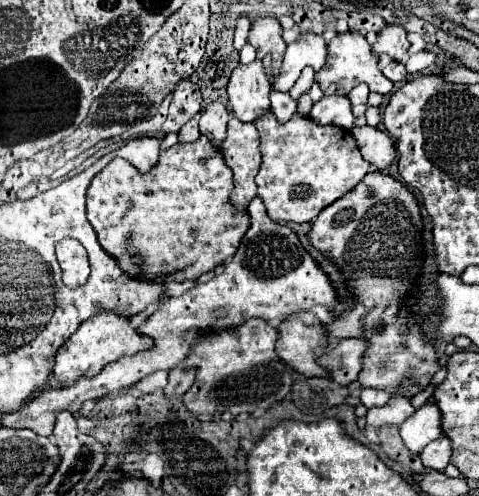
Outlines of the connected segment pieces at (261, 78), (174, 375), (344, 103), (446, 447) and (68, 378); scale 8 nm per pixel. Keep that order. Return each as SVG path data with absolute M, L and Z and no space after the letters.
M262 61L238 65L228 79L230 109L240 121L254 121L270 109L270 81L264 75Z
M184 367L172 369L170 377L168 377L168 385L164 387L164 393L170 399L184 395L190 389L190 385L194 383L194 373L196 373L194 367L190 367L190 369L184 369Z
M324 95L320 101L312 105L310 117L314 121L326 123L326 125L338 125L342 129L352 129L354 127L354 115L350 111L350 99L344 95Z
M438 437L436 441L432 441L430 445L426 445L420 453L424 467L434 469L434 471L444 471L444 467L450 463L452 457L452 445L448 437Z
M96 313L88 321L84 321L76 333L62 345L56 353L56 365L54 365L54 377L60 383L74 383L82 377L94 377L98 375L108 363L118 361L124 355L136 355L140 351L146 351L154 345L150 337L144 337L132 327L128 317L116 315L116 313Z

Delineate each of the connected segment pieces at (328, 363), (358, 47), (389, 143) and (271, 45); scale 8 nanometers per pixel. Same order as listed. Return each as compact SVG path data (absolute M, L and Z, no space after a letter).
M340 339L338 345L330 353L322 355L320 361L326 369L332 369L334 381L340 385L350 385L362 369L362 355L366 353L368 345L370 343L364 339Z
M344 33L344 35L336 35L330 45L328 45L328 63L324 65L322 71L316 73L316 83L322 87L322 91L328 89L328 85L338 85L344 87L346 91L350 91L352 87L356 87L358 83L366 83L370 87L370 91L376 93L390 93L394 89L394 83L390 79L386 79L382 75L382 71L378 69L378 57L372 51L370 43L366 41L366 37L362 37L360 33Z
M370 125L354 127L350 133L356 139L358 149L366 161L378 165L378 169L386 169L392 163L396 151L394 151L394 141L390 139L388 133Z
M260 17L252 23L248 43L256 49L256 59L264 55L272 57L272 73L280 73L282 57L286 51L286 43L282 39L282 27L276 17Z

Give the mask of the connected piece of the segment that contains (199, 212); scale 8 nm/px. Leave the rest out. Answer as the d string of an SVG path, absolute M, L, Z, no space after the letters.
M200 135L192 143L176 143L162 151L156 167L146 175L138 173L124 159L112 159L88 185L88 221L94 227L98 241L104 241L108 253L122 255L124 259L118 257L122 269L138 275L138 279L160 279L162 283L178 279L178 275L182 275L182 281L198 279L232 257L250 227L248 211L238 211L230 205L232 189L232 169L228 169L222 151L214 149L208 137Z

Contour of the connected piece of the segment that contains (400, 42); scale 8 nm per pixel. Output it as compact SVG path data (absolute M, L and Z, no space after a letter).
M386 25L384 31L378 35L378 41L374 43L376 53L386 53L394 61L402 61L408 47L410 43L406 39L406 31L398 25Z

